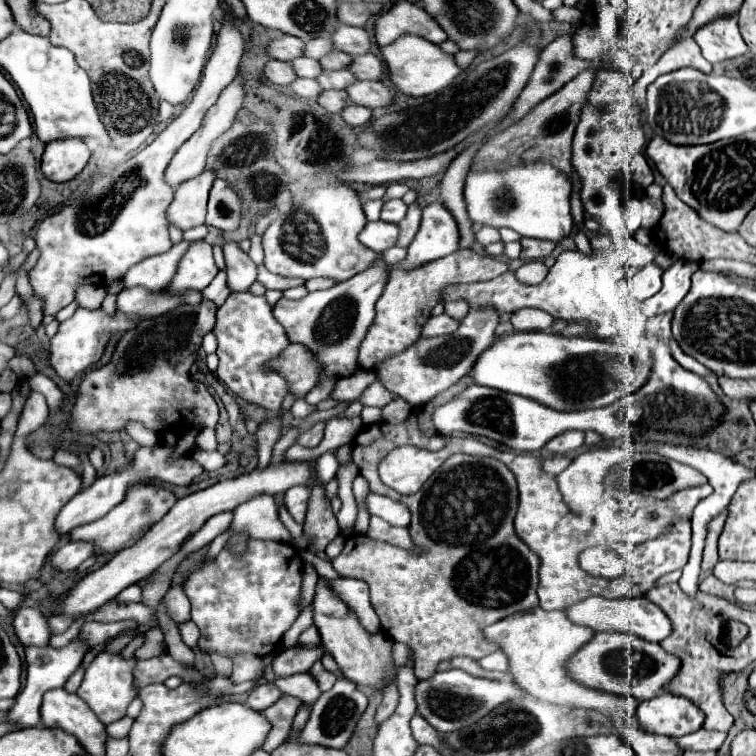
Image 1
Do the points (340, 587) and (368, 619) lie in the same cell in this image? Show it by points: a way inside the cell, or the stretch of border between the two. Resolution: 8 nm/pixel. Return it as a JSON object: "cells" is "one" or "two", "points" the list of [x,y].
{"cells":"one","points":[[359,600]]}

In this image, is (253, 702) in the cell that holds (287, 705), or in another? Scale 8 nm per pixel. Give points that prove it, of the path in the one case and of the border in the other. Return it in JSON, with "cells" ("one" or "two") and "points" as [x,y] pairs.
{"cells":"two","points":[[262,713],[262,710],[265,710],[266,708],[273,706],[274,702],[277,702],[283,695]]}

